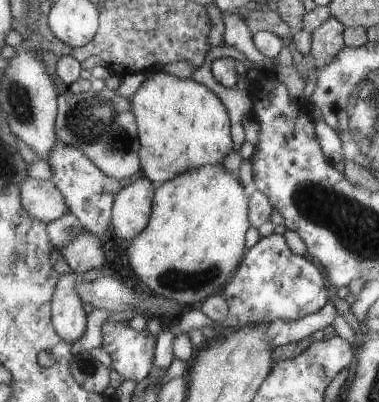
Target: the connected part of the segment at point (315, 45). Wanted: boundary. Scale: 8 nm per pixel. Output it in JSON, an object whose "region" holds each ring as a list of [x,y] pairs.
{"region":[[[331,16],[321,26],[311,32],[312,44],[310,54],[315,66],[320,70],[326,68],[341,48],[345,47],[344,26]]]}

